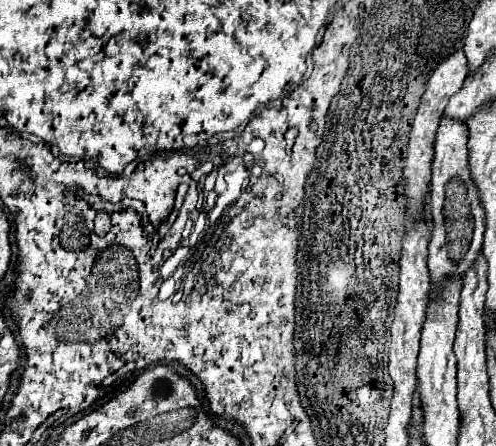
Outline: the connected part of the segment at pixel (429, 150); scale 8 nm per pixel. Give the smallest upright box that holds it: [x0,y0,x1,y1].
[403,51,467,177]

